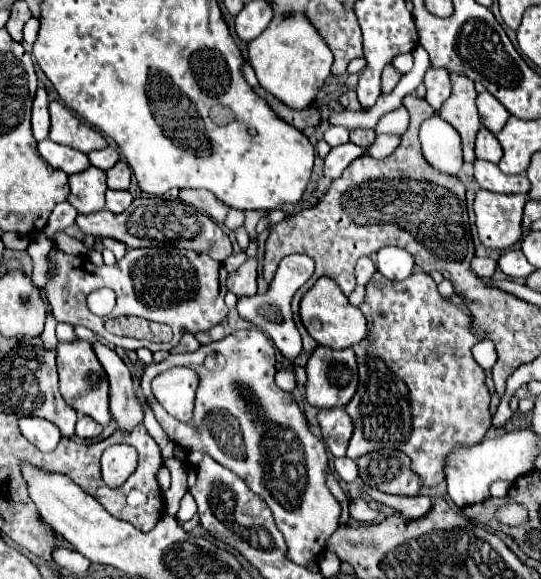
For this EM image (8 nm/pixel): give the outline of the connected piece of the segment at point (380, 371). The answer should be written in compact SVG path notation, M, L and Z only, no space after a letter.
M377 271L373 275L373 279L365 287L365 299L359 305L359 309L363 311L363 315L367 319L367 335L357 345L353 345L353 351L355 351L355 357L357 357L357 365L359 365L359 385L357 385L357 391L353 395L353 399L345 405L345 411L349 413L349 417L353 419L353 425L355 425L353 437L351 437L349 447L347 447L347 457L355 461L361 455L367 455L367 453L379 451L379 449L397 449L397 451L403 451L411 459L411 471L421 479L421 485L423 487L435 487L441 481L445 481L445 477L443 477L445 455L453 447L457 447L457 443L479 443L485 437L485 433L489 431L489 427L491 427L491 413L489 413L491 393L489 393L489 389L485 385L485 371L479 367L479 363L471 355L471 347L475 343L487 339L487 337L483 333L473 333L473 315L463 313L453 301L441 297L439 291L437 291L437 283L427 273L423 273L423 271L413 273L409 279L405 279L401 283L393 283L393 281L385 279Z

